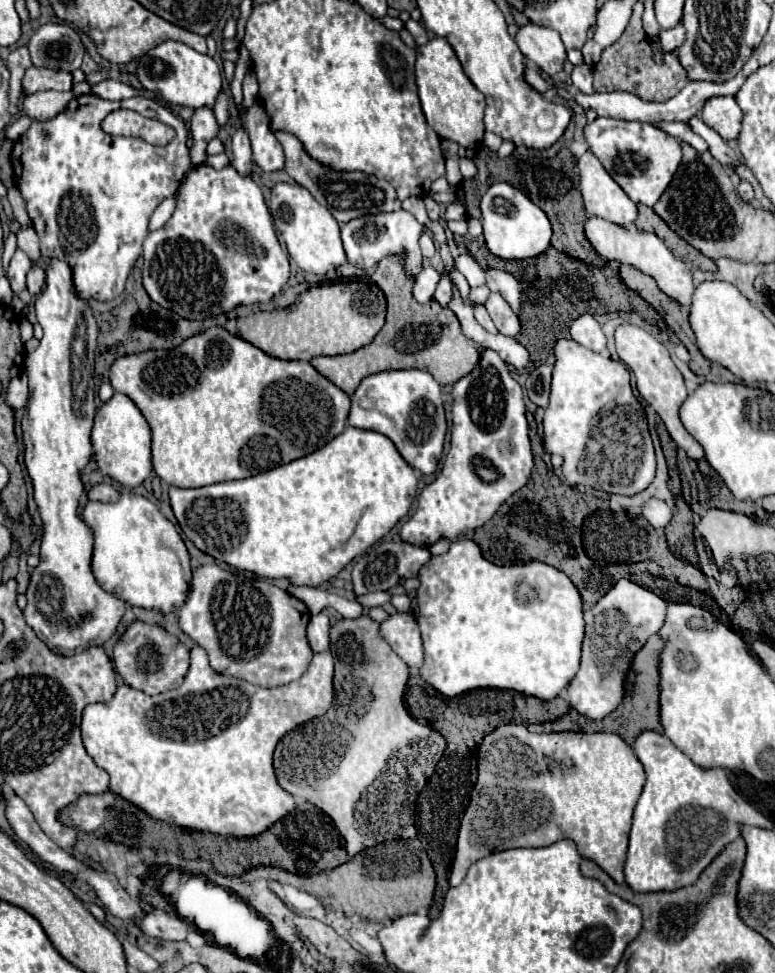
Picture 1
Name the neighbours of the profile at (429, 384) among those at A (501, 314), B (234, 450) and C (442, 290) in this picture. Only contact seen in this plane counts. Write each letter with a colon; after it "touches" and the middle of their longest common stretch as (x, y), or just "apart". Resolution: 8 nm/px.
A: apart
B: touches (349, 410)
C: apart

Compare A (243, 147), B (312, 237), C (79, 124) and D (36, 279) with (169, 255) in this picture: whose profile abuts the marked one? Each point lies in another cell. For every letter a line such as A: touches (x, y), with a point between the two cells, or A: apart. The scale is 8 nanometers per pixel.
A: touches (238, 172)
B: touches (277, 233)
C: touches (143, 242)
D: apart

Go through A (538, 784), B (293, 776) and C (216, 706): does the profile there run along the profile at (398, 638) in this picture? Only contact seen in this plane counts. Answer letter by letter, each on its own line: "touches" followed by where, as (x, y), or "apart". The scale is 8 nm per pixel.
A: apart
B: touches (392, 649)
C: apart

